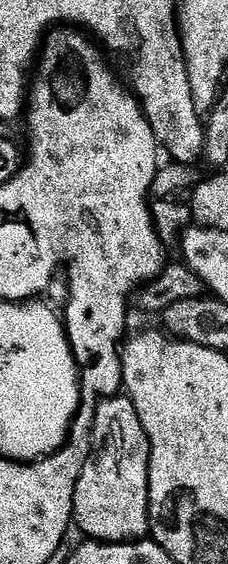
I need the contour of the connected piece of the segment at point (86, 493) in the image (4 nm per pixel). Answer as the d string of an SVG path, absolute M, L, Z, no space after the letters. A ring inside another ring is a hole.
M128 396L110 397L100 401L94 412L91 431L92 450L78 478L73 493L75 526L98 542L141 540L150 533L149 525L149 437L139 420L139 412Z

